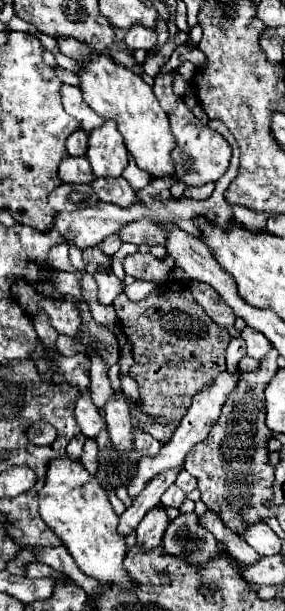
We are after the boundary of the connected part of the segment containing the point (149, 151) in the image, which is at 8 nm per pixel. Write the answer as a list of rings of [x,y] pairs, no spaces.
[[[97,52],[93,54],[95,56],[91,62],[81,62],[83,72],[79,72],[85,102],[101,118],[117,122],[117,128],[125,138],[127,150],[141,170],[145,170],[151,178],[175,176],[175,162],[171,158],[171,152],[177,146],[177,142],[169,128],[167,114],[159,106],[159,100],[155,98],[151,86],[147,86],[141,76],[115,64],[109,56]]]

